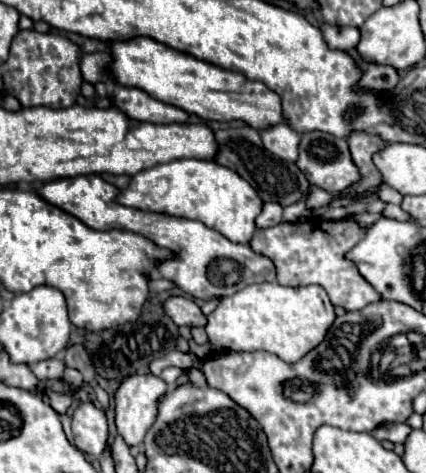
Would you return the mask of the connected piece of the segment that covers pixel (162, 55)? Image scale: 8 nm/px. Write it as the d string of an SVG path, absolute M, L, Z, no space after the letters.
M149 37L113 41L111 45L113 45L111 77L119 85L139 87L147 91L151 97L175 105L187 113L193 113L203 121L239 119L259 131L285 123L281 97L275 91L269 91L269 87L265 87L261 81L249 81L241 73L213 67L211 63L193 59L191 55L179 53Z

